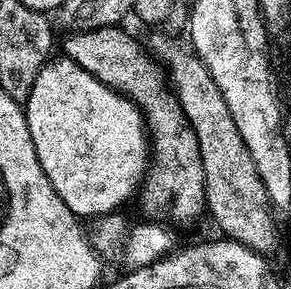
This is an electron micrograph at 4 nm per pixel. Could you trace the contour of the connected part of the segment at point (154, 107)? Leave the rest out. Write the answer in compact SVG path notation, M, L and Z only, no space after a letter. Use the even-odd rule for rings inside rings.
M120 26L98 28L85 34L68 34L65 39L63 53L70 60L86 68L86 72L102 84L130 99L144 115L150 139L150 161L138 191L143 217L175 228L194 221L200 213L203 215L206 203L198 136L194 136L194 128L190 128L182 112L165 67L141 39L139 42Z

